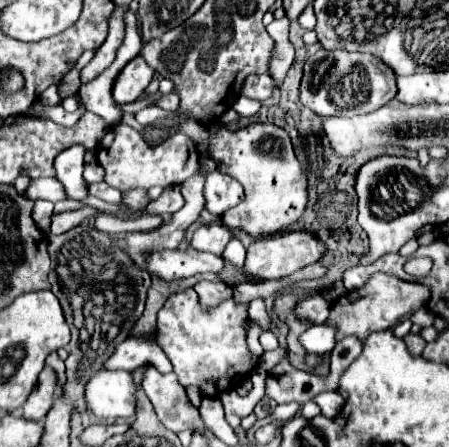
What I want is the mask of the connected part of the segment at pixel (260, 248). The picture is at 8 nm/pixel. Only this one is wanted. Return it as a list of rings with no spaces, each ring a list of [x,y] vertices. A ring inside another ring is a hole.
[[[288,232],[284,236],[276,236],[276,238],[262,238],[262,240],[256,240],[250,248],[248,248],[248,254],[246,254],[246,270],[248,274],[256,276],[256,278],[284,278],[284,276],[290,276],[292,272],[308,266],[308,264],[314,264],[316,260],[320,260],[320,256],[324,254],[324,244],[308,234],[308,232]]]

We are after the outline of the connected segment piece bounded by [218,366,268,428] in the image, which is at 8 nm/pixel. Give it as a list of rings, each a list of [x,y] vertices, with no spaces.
[[[256,366],[252,370],[252,384],[254,384],[254,388],[250,390],[248,396],[238,396],[234,388],[230,388],[230,390],[222,392],[222,396],[218,396],[222,400],[222,404],[224,404],[226,420],[228,420],[228,424],[232,428],[236,428],[240,424],[240,420],[244,416],[248,416],[254,410],[254,406],[266,396],[266,376],[268,376],[268,372],[262,370],[260,366]]]

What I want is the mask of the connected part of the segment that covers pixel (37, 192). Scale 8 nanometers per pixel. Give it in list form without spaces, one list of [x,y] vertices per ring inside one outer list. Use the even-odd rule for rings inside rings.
[[[36,178],[36,180],[32,180],[30,186],[26,188],[24,196],[28,196],[30,200],[50,200],[50,202],[58,202],[58,200],[68,198],[64,194],[64,188],[54,178]]]

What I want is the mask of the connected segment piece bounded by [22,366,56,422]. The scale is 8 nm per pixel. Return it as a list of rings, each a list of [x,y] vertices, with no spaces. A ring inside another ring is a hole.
[[[46,366],[40,376],[38,376],[38,384],[32,390],[32,394],[28,396],[24,408],[22,408],[22,416],[28,420],[42,420],[48,410],[52,408],[52,394],[56,388],[56,374],[50,366]]]

